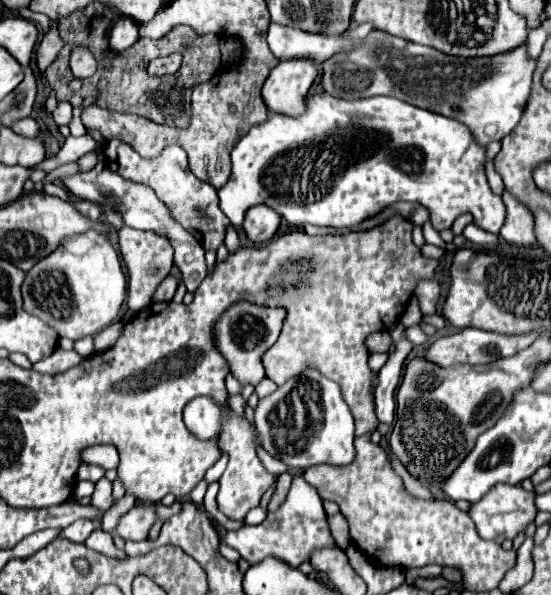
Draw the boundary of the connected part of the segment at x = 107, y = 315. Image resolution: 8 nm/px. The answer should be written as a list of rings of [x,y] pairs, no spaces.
[[[91,230],[63,240],[53,254],[27,272],[21,290],[31,314],[45,320],[59,336],[81,340],[95,336],[117,320],[127,296],[127,278],[111,242]]]

